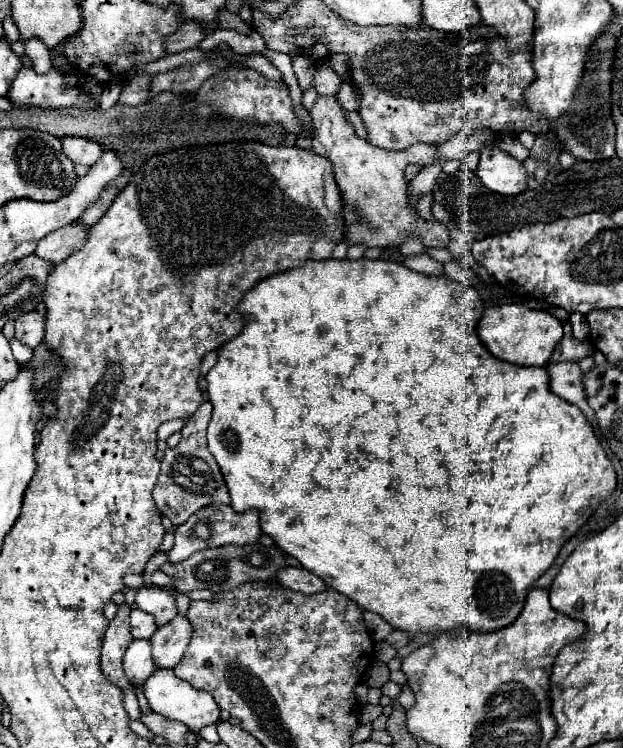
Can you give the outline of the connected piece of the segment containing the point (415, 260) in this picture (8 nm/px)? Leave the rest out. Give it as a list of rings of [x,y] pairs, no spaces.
[[[422,253],[422,255],[402,257],[402,263],[404,263],[408,269],[418,271],[418,273],[426,273],[426,275],[442,275],[442,273],[444,273],[442,263],[430,259],[426,253]]]

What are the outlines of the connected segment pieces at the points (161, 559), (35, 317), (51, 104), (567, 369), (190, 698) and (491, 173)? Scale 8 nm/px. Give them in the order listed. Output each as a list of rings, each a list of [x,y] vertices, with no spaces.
[[[158,551],[156,555],[152,555],[152,559],[146,563],[143,576],[143,585],[151,584],[152,573],[154,573],[156,569],[160,569],[164,563],[168,563],[168,553],[166,553],[166,551]]]
[[[38,311],[22,313],[16,319],[16,337],[34,349],[44,339],[44,317]]]
[[[24,67],[24,71],[20,71],[20,75],[14,79],[8,97],[18,105],[32,105],[46,109],[98,107],[98,103],[88,101],[78,87],[64,87],[64,75],[56,69],[46,75],[36,75],[34,69]]]
[[[558,363],[556,367],[548,367],[548,371],[550,389],[554,391],[554,395],[576,405],[586,415],[586,419],[596,423],[596,415],[588,405],[588,397],[584,393],[584,379],[580,367],[576,363]]]
[[[156,669],[144,683],[144,695],[146,695],[152,711],[156,711],[168,719],[186,723],[190,731],[200,731],[202,727],[206,727],[210,723],[218,723],[218,719],[220,719],[220,709],[216,707],[212,695],[208,691],[194,689],[184,679],[178,679],[172,669]]]
[[[496,145],[482,149],[476,175],[490,191],[500,195],[518,195],[528,179],[524,165]]]

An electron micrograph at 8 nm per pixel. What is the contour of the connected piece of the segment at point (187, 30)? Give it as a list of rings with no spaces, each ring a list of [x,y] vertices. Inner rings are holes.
[[[188,19],[186,23],[182,23],[180,31],[176,31],[166,43],[168,47],[168,53],[180,53],[180,51],[186,51],[186,49],[194,49],[198,47],[198,43],[206,37],[206,31],[202,27],[202,23],[194,21],[194,19]]]

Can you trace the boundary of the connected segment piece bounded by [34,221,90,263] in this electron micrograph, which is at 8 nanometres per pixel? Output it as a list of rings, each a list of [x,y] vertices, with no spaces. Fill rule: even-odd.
[[[74,221],[62,229],[56,229],[38,243],[34,253],[40,259],[60,263],[66,257],[70,257],[74,251],[80,251],[84,247],[84,243],[88,239],[88,229],[90,227],[86,227],[80,221]]]

